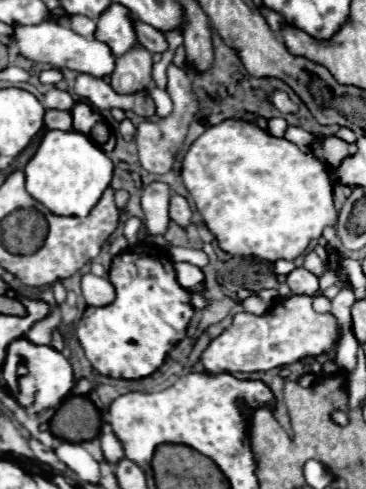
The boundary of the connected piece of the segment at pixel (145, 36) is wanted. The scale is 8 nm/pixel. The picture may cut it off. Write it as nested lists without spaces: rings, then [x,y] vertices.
[[[135,20],[135,28],[137,28],[137,38],[139,42],[149,50],[149,52],[167,52],[169,44],[165,40],[165,34],[161,34],[159,30],[153,30],[153,26],[143,24],[139,20]]]

